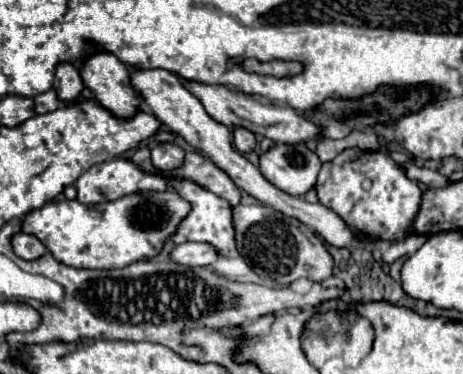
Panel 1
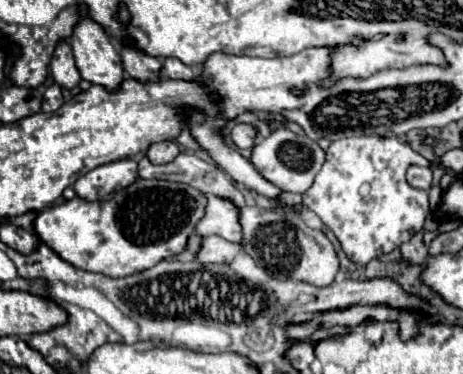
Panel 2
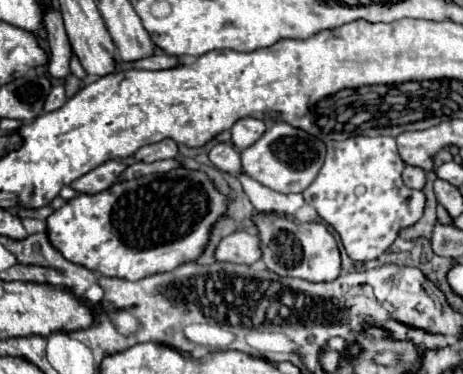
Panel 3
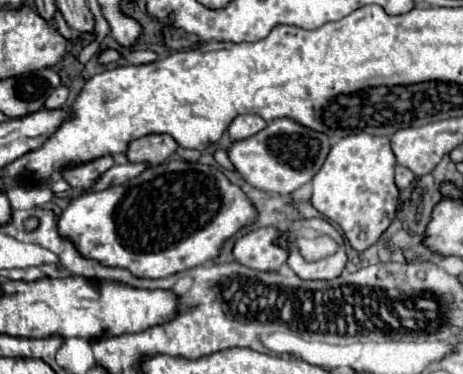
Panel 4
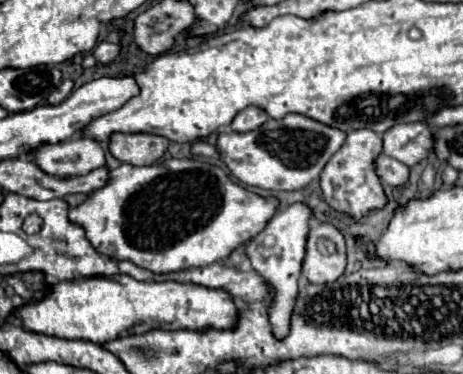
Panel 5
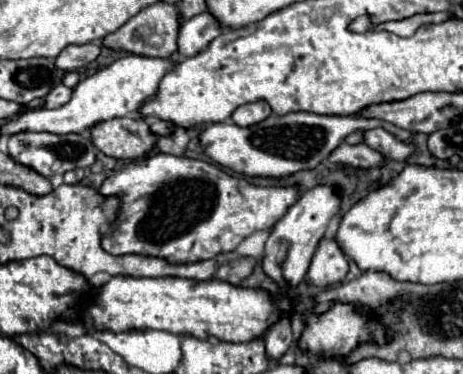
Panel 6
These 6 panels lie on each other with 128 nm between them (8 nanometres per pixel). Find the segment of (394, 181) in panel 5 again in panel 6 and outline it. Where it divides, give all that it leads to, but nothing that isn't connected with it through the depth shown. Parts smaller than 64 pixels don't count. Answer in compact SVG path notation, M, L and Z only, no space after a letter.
M346 142L340 144L340 148L330 154L330 160L338 164L348 164L354 168L382 168L384 164L384 156L374 148L368 148L366 144L350 146Z

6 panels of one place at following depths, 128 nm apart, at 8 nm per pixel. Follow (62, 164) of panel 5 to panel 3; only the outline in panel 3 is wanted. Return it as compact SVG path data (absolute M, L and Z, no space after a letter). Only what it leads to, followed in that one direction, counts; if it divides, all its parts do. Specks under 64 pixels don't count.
M110 160L110 162L104 162L102 166L94 168L92 172L76 178L70 186L80 192L80 194L98 194L98 192L104 192L108 190L114 182L118 182L120 174L124 172L126 164L124 162L118 162L118 160Z

